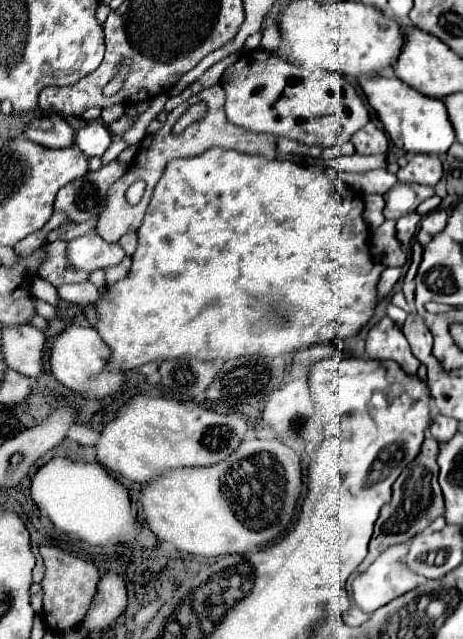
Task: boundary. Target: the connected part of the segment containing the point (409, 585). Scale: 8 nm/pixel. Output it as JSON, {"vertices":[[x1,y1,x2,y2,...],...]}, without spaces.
{"vertices":[[403,544,391,546,365,572,355,576,355,580,351,584,353,602,363,612,373,612,373,610,385,606,385,602,391,602,393,598,397,598,397,596,401,596,401,594,405,594,405,592,409,592,409,590,413,590,413,588,417,588,425,582,425,578,421,578,419,574,411,574,411,570,405,570,405,566,401,566,403,556,405,556,405,546]]}

